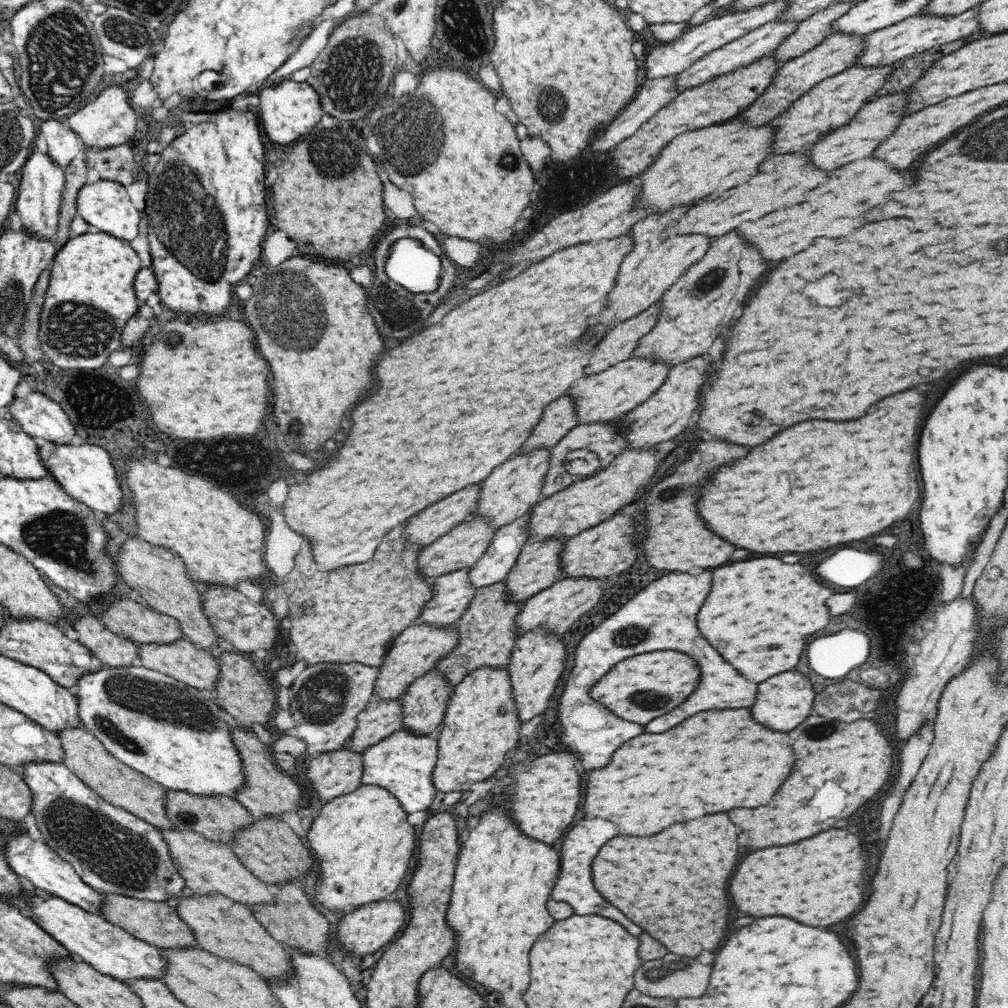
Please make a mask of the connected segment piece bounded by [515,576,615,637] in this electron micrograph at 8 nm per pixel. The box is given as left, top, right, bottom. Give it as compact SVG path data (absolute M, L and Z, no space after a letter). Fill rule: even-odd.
M582 576L582 578L560 578L550 588L545 588L525 600L524 606L515 616L517 634L521 637L522 634L541 626L552 634L562 635L584 612L588 612L590 608L600 604L600 600L604 600L602 594L614 582L614 577L586 578Z

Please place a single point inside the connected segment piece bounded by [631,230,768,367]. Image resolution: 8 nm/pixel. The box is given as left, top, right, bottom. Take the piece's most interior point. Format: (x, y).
(719, 284)

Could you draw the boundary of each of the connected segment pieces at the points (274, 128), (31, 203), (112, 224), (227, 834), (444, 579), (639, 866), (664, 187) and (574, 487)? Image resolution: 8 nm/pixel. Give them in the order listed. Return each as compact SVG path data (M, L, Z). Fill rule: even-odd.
M292 79L280 81L278 84L262 89L259 92L260 103L258 112L262 119L262 126L270 140L280 145L292 144L300 136L314 130L325 114L320 102L320 95L308 82L294 82Z
M38 142L33 146L27 161L21 166L22 178L15 206L20 214L22 230L38 239L52 239L58 230L61 198L65 188L65 170L54 163Z
M100 179L91 184L84 183L78 191L75 207L78 216L84 219L94 231L107 232L128 242L138 236L143 225L142 214L130 201L128 190L116 181Z
M167 789L167 817L175 828L194 831L208 840L231 844L238 829L252 824L256 819L248 810L228 796L204 796L192 794L189 791L172 791Z
M470 566L432 579L432 598L422 607L414 624L454 625L471 603L475 590L469 581Z
M712 814L688 820L684 824L672 824L656 836L616 836L608 840L608 844L600 848L600 854L592 862L592 880L596 892L600 892L612 906L622 910L624 916L628 916L654 940L662 942L672 954L694 958L702 950L716 950L726 936L730 914L726 884L736 864L736 826L732 826L726 814Z
M730 119L718 125L700 128L694 131L679 134L664 145L660 156L636 178L640 182L640 198L636 199L636 208L648 208L652 214L666 212L676 206L686 206L690 202L698 203L700 200L711 198L721 190L726 191L756 174L759 164L762 164L771 154L773 145L773 128L769 124L751 127L739 119Z
M654 447L626 448L606 468L538 501L531 507L531 515L527 520L528 542L544 538L572 538L608 520L623 506L632 503L638 490L648 484L664 460L658 457Z

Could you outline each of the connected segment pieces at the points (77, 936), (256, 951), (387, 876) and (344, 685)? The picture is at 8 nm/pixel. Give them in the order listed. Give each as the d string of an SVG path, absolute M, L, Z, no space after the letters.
M40 893L26 895L21 904L28 904L28 916L38 918L36 922L61 946L66 947L75 961L85 962L98 972L122 982L128 979L161 980L166 972L167 962L159 947L132 936L100 914L90 913L60 897L44 897Z
M216 892L178 896L176 914L191 928L200 948L255 970L264 980L285 981L291 975L288 949L256 920L246 905Z
M362 784L356 791L338 796L327 803L319 815L310 820L311 825L306 834L318 870L315 875L316 900L328 910L345 914L364 904L393 897L402 878L406 876L410 866L408 862L412 860L416 850L417 831L408 823L407 816L400 800L389 790L373 784Z
M322 662L302 670L292 684L290 712L298 718L288 730L275 732L277 736L294 736L306 742L301 757L309 758L340 751L348 744L357 725L357 716L374 698L373 688L379 667L366 666L359 662Z

